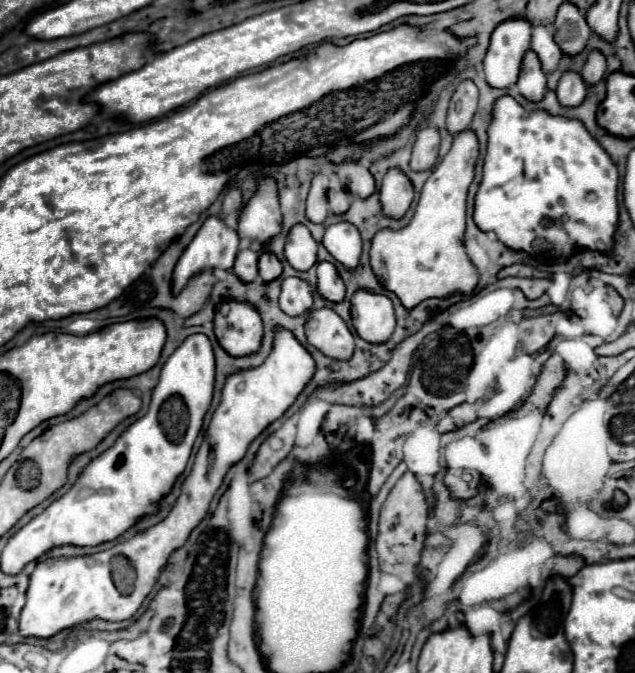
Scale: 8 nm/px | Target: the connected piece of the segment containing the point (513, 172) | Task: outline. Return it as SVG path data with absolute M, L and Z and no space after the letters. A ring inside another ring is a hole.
M503 96L493 106L493 120L491 120L491 126L489 126L487 134L489 134L489 142L487 142L485 162L483 162L483 180L481 180L477 196L475 196L475 224L483 232L495 232L497 240L501 244L505 244L509 250L527 252L527 254L531 252L531 242L535 238L545 238L545 240L553 242L555 246L559 246L559 250L563 252L565 258L571 258L573 254L577 254L577 250L601 250L601 254L609 254L609 250L613 250L613 234L615 234L617 222L619 222L619 206L617 206L619 174L617 174L617 168L611 162L609 154L599 146L597 140L591 138L591 134L585 130L585 126L581 122L567 120L567 118L561 118L561 116L549 116L547 112L527 114L511 96ZM591 192L595 196L587 198L587 194L591 194Z

